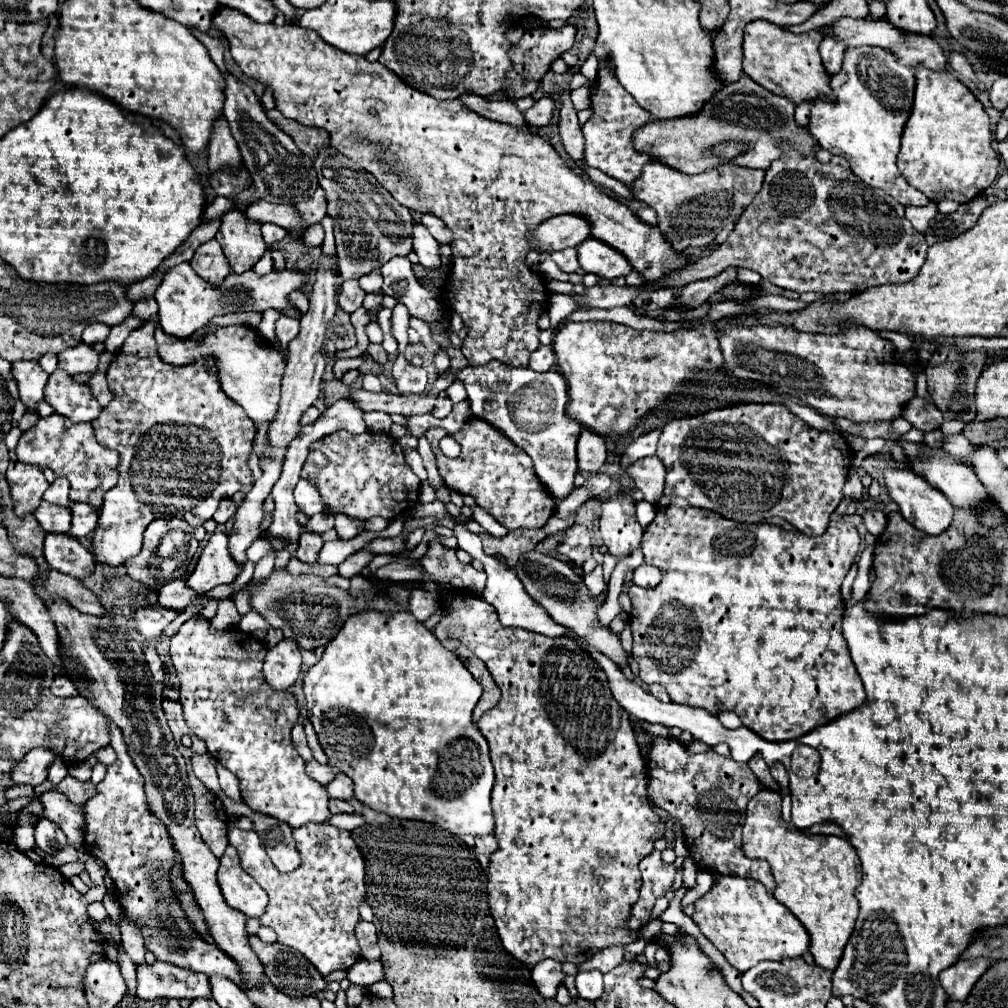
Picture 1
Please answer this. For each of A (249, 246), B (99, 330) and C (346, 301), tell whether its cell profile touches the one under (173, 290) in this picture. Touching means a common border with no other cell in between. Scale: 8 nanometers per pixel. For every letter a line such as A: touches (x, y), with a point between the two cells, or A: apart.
A: touches (241, 273)
B: apart
C: apart

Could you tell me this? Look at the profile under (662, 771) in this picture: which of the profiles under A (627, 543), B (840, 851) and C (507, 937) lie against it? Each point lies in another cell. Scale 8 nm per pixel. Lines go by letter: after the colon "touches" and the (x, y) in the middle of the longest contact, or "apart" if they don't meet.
A: apart
B: touches (742, 847)
C: touches (647, 788)

